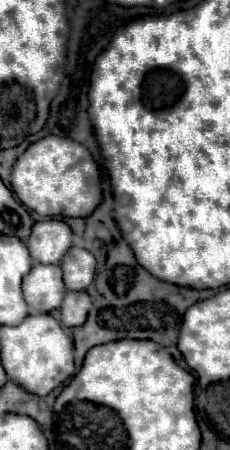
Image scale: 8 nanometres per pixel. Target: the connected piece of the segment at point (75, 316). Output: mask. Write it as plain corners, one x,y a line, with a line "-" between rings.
66,292
62,302
62,324
64,326
82,326
88,310
92,308
92,300
86,292

